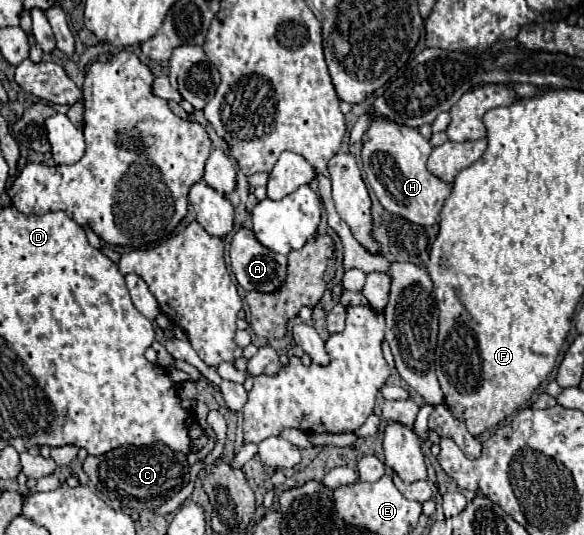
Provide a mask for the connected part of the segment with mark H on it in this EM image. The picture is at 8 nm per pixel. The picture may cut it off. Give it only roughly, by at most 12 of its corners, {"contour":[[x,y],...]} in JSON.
{"contour":[[371,121],[363,169],[381,205],[435,225],[451,187],[409,125]]}

